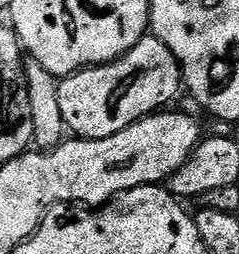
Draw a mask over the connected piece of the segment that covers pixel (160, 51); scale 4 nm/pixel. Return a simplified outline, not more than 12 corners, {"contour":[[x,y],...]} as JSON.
{"contour":[[149,33],[115,63],[63,76],[65,128],[105,139],[182,91]]}

